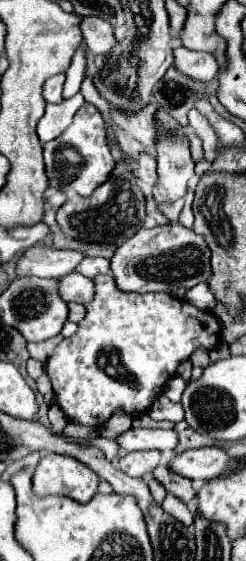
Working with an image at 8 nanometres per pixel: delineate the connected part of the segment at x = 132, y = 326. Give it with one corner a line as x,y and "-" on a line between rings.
112,274
94,278
96,294
86,304
86,318
78,324
78,332
72,338
64,338
54,354
46,362
46,374
50,376
56,404
74,424
100,428
116,408
126,410
138,418
146,414
150,404
160,396
166,382
176,374
180,362
188,360
196,348
212,350
220,340
220,326
214,314
202,312
186,300
176,300
164,292
136,294
116,288

